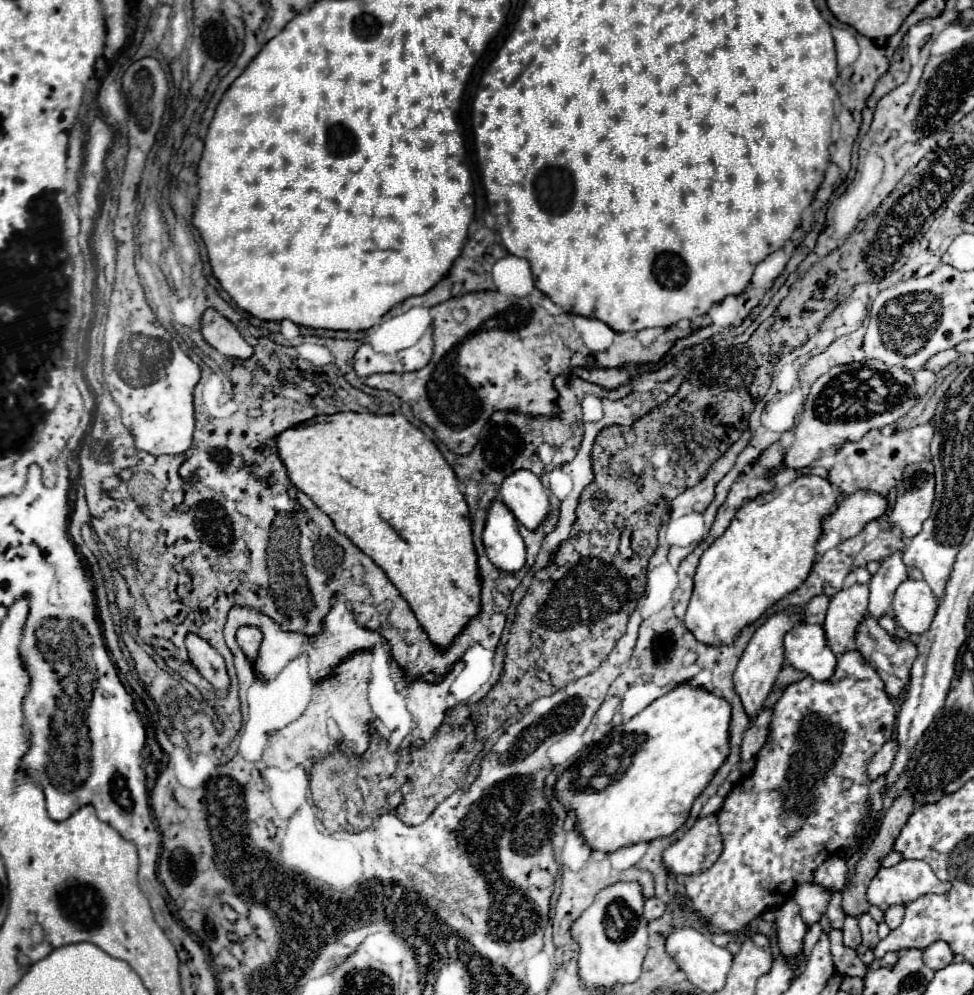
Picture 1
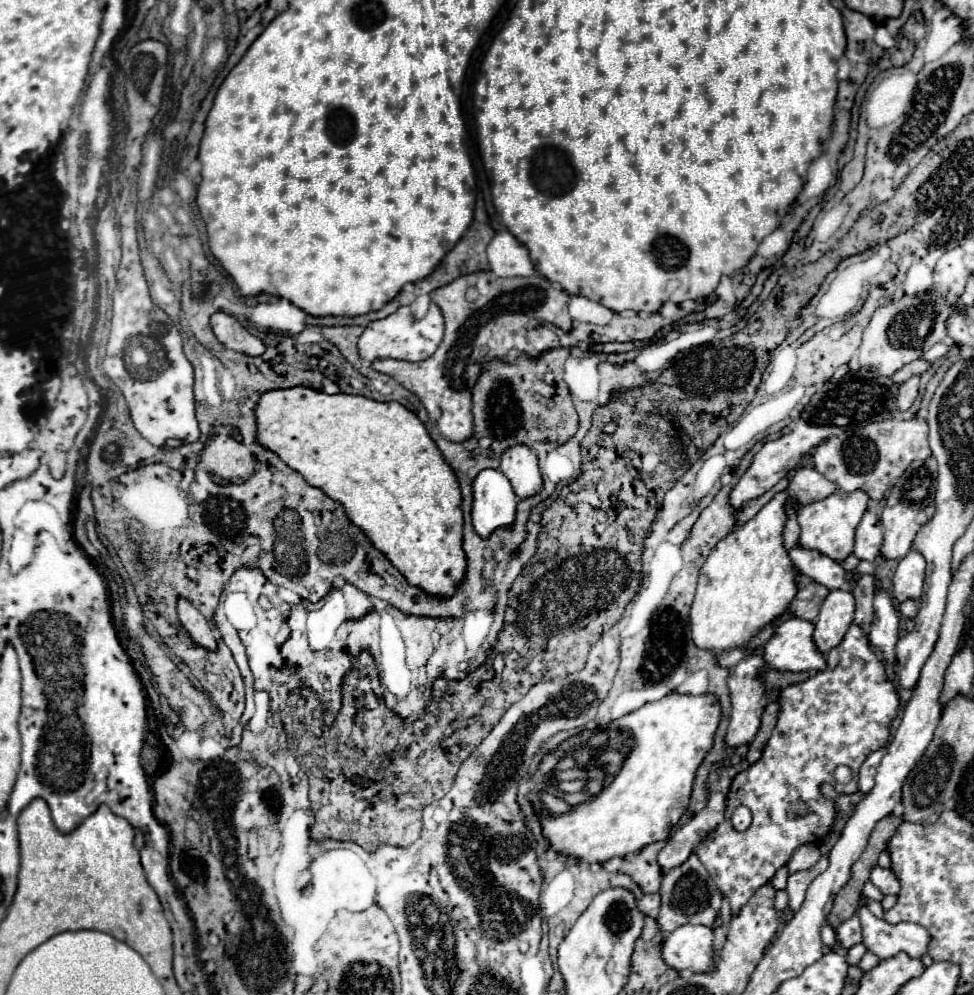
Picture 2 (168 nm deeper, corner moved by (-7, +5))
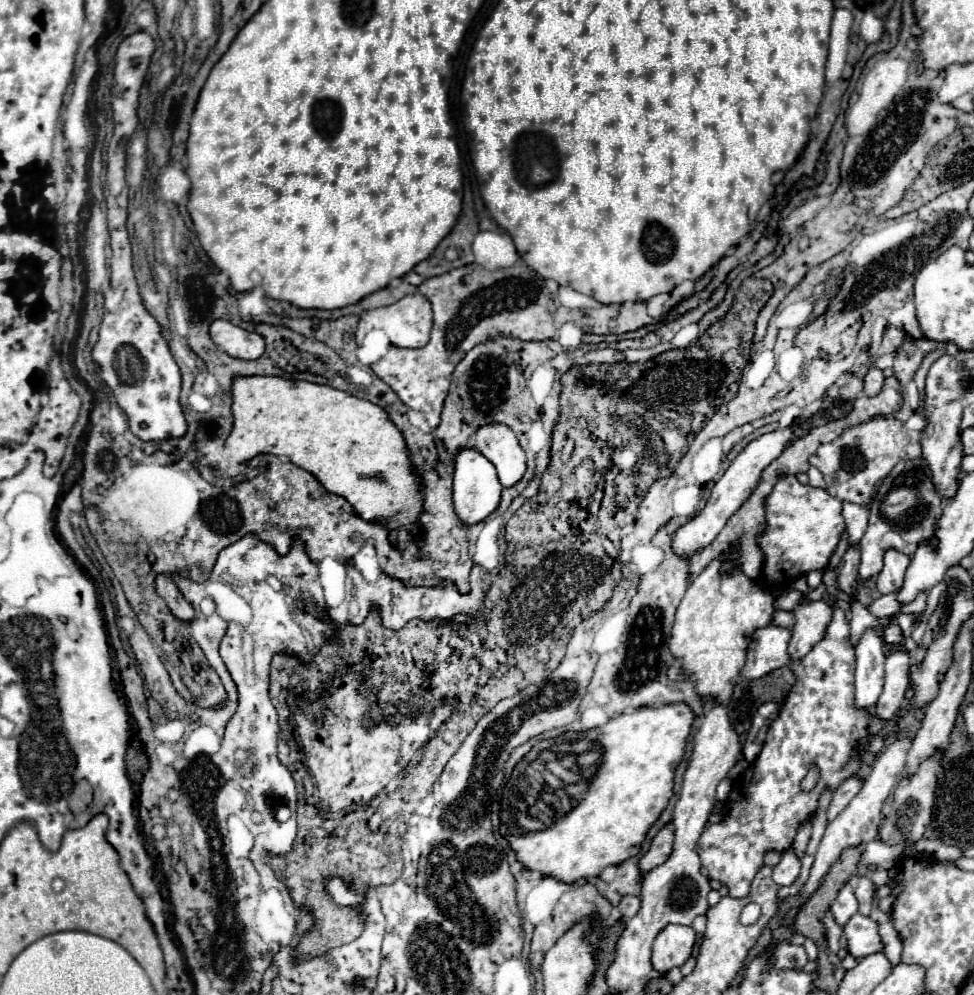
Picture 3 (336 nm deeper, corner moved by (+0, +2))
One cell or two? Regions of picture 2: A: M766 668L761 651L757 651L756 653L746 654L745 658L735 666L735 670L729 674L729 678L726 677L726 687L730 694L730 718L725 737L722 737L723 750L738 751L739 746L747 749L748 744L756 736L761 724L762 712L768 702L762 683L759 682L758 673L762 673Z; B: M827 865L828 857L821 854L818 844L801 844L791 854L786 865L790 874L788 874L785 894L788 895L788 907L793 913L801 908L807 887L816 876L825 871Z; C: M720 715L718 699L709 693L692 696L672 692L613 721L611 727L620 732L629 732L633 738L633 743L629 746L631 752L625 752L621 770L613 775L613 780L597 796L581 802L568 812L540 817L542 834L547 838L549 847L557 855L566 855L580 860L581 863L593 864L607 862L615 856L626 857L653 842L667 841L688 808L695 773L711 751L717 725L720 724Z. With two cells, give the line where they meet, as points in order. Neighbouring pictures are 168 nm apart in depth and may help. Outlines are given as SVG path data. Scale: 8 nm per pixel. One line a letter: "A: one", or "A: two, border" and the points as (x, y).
A: one
B: two, border (822, 855), (809, 867), (790, 873)
C: one

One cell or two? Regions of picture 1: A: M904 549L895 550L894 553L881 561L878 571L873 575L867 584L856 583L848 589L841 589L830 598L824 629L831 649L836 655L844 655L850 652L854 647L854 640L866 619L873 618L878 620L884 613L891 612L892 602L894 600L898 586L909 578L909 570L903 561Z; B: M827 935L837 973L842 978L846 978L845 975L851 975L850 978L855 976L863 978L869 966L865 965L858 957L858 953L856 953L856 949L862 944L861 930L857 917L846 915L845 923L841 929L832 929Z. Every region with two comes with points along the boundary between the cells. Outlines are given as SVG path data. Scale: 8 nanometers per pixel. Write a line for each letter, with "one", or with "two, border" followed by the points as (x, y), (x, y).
A: two, border (867, 584), (867, 612), (871, 617)
B: two, border (841, 929), (843, 942), (855, 949)

